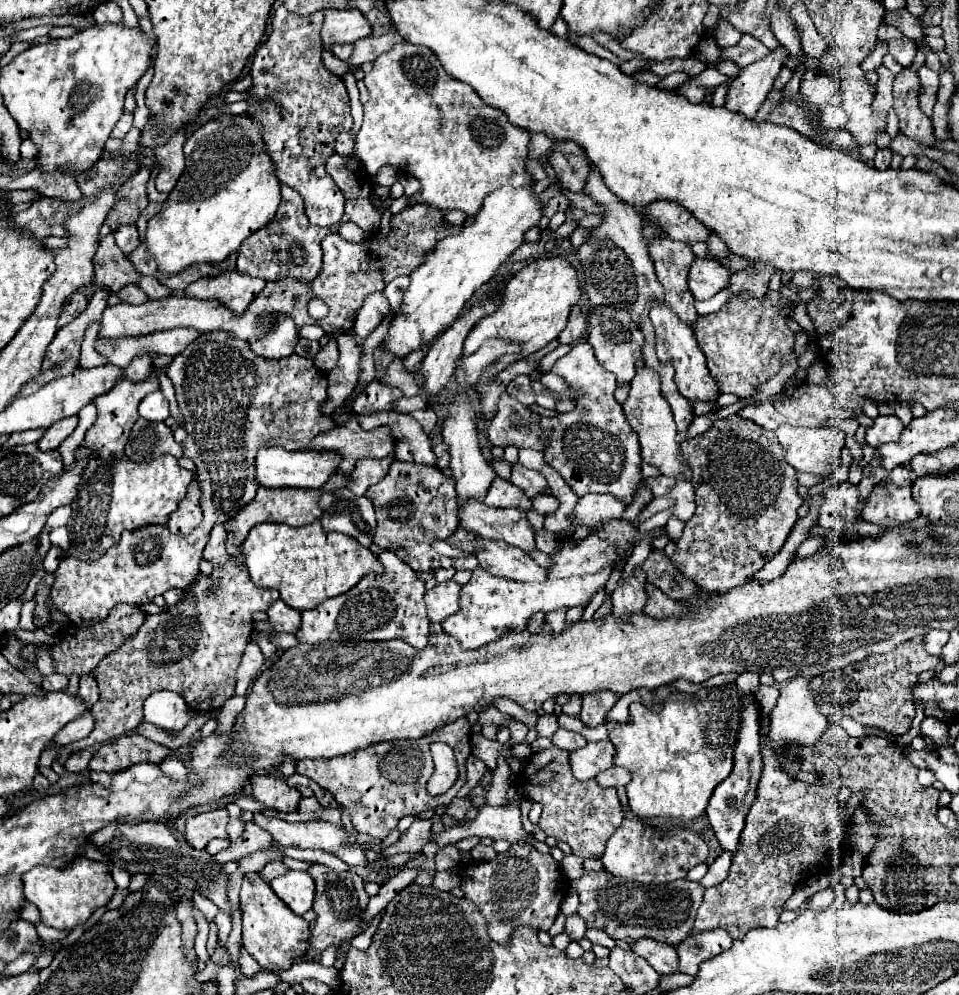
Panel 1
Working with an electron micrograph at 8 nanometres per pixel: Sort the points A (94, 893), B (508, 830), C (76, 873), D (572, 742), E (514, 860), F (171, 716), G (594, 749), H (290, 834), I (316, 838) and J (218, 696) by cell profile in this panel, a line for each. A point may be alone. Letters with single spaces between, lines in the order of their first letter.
A C
B
D
E
F
G
H I
J

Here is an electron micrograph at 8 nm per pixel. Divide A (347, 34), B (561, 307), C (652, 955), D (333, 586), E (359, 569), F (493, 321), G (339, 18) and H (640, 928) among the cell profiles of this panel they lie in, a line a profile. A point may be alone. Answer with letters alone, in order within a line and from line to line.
A G
B F
C
D E
H

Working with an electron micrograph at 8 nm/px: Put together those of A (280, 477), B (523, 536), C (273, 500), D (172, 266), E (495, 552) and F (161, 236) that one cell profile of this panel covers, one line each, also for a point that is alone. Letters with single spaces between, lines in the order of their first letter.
A
B
C
D F
E

